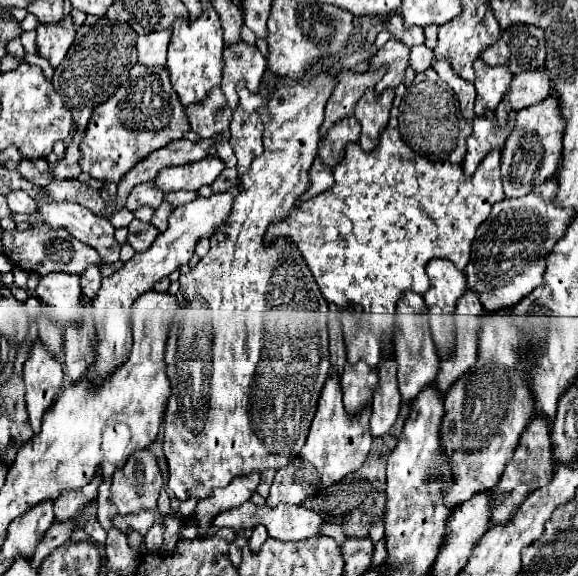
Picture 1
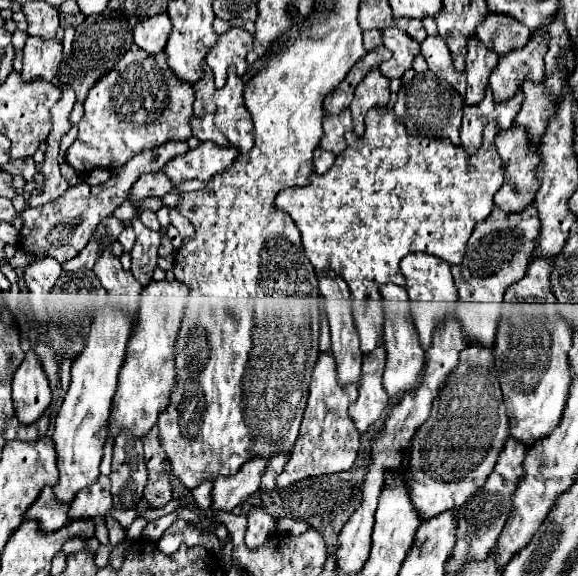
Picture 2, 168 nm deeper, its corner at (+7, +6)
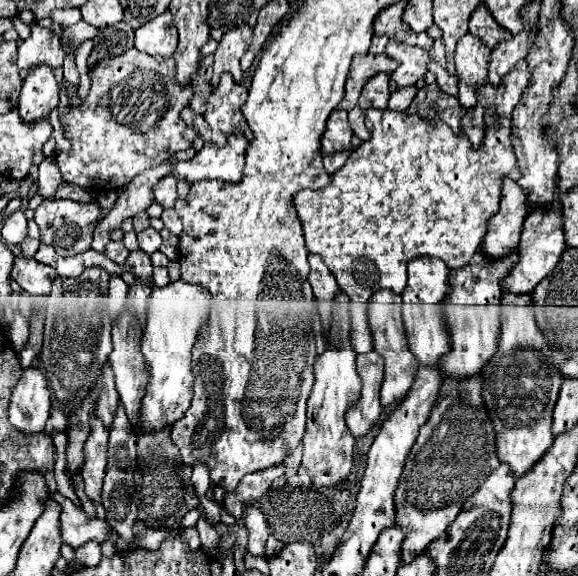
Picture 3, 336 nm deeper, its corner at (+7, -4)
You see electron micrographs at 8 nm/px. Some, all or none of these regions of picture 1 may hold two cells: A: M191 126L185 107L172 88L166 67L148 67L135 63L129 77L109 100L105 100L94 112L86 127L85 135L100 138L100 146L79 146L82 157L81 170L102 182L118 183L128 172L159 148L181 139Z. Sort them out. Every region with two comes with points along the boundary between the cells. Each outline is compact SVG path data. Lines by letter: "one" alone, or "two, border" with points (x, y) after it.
A: one

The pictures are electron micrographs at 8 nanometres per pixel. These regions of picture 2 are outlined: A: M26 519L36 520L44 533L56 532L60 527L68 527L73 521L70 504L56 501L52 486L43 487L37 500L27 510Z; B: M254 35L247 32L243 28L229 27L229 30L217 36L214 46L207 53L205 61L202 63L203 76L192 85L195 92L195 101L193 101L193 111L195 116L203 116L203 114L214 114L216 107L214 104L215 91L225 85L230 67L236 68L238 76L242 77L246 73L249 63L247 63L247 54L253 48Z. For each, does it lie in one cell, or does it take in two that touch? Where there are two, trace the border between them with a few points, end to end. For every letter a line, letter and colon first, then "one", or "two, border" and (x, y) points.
A: one
B: two, border (205, 60), (212, 73), (213, 84), (216, 88)

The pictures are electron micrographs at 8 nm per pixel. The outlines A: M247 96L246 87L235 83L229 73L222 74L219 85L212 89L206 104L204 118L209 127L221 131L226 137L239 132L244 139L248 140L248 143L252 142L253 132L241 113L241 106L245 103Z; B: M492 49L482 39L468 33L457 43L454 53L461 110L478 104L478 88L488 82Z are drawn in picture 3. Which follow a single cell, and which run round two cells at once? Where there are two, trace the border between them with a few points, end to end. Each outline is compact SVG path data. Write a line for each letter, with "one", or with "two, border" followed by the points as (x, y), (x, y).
A: one
B: one

